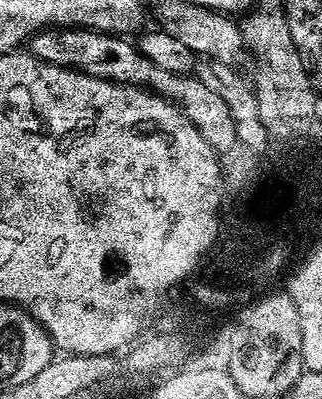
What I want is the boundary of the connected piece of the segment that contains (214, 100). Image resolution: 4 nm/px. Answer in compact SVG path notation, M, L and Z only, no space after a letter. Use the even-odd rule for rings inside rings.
M47 27L39 29L37 33L29 38L28 49L35 57L39 57L41 61L47 61L53 65L62 65L65 69L78 69L81 73L100 77L105 81L125 81L127 85L140 85L155 93L159 93L167 101L171 101L173 105L178 106L182 110L183 115L198 128L200 135L204 135L206 142L219 154L227 151L228 147L238 140L237 123L234 122L232 111L228 109L228 104L224 103L224 100L220 99L220 96L216 95L211 88L204 87L204 83L196 75L169 73L164 71L164 67L156 67L156 63L152 63L152 59L148 59L138 51L137 44L130 42L129 45L126 41L129 40L125 36L113 33L99 33L97 29Z

